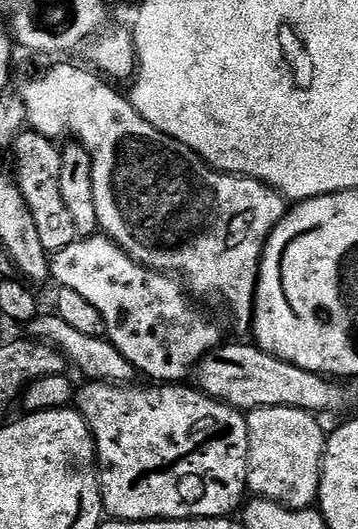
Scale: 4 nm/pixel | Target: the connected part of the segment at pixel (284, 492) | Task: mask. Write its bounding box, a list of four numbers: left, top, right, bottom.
[246,407,328,511]

